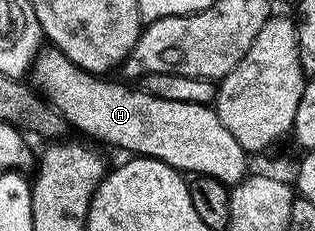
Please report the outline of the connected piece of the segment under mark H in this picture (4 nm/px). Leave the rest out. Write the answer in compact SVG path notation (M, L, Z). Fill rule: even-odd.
M51 46L39 51L32 68L33 86L51 99L46 98L71 128L74 126L110 147L123 147L131 151L131 156L159 159L187 176L211 175L231 189L248 178L248 154L224 127L213 106L164 101L149 95L145 89L133 91L125 87L130 86L125 82L106 82L110 81L81 71L68 61L68 57L64 57L64 53Z

